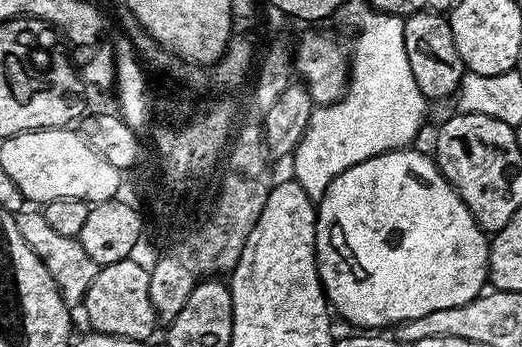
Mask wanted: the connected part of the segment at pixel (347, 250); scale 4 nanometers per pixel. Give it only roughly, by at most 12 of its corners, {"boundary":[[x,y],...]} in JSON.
{"boundary":[[424,152],[352,165],[314,256],[354,329],[459,307],[490,245]]}

